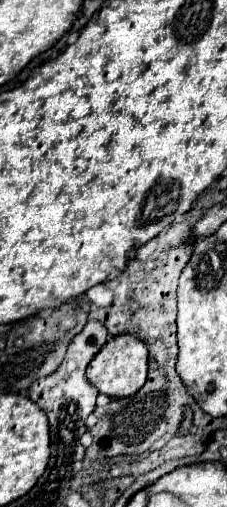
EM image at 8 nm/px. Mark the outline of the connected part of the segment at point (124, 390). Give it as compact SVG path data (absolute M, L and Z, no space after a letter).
M122 334L112 338L92 358L86 370L86 378L100 394L106 394L108 398L126 398L144 386L146 372L148 372L148 348L140 340L132 338L130 334Z

